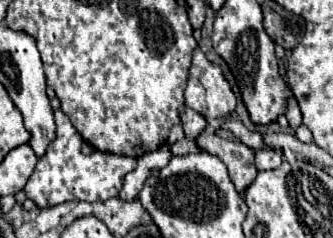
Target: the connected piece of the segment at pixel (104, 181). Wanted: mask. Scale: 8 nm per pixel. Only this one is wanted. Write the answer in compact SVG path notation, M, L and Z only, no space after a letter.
M55 110L55 126L57 126L57 140L49 144L49 152L39 158L35 172L25 184L25 194L29 200L37 204L37 208L51 208L69 200L107 200L121 192L123 178L127 172L135 170L137 160L129 156L117 156L109 152L93 152L93 156L85 156L81 152L83 138L75 130L71 121L61 110Z

